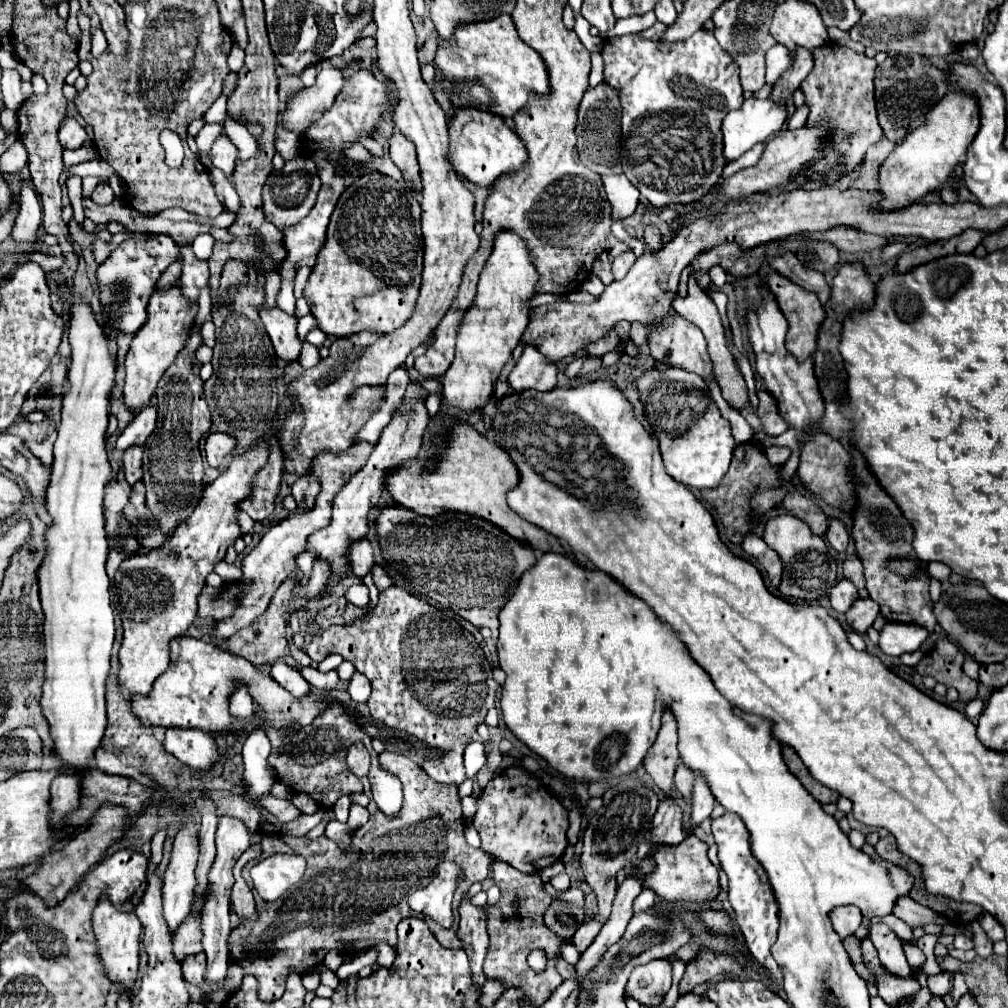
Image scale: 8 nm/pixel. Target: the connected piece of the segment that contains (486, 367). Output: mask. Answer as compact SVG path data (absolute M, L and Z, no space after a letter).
M500 230L496 234L492 254L480 274L476 300L466 312L458 332L454 362L442 378L446 404L462 410L476 410L492 400L494 382L506 360L512 358L514 346L526 330L526 312L530 312L530 300L538 294L534 288L536 282L538 272L534 264L530 264L528 244L518 238L518 234Z

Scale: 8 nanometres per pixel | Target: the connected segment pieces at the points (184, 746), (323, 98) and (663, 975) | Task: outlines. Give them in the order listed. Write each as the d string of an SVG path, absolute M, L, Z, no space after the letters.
M168 728L164 734L164 748L192 768L210 768L218 758L214 736L202 730Z
M326 64L318 76L316 84L288 96L282 110L282 128L294 134L302 134L312 122L322 118L324 110L330 108L336 94L342 88L344 74L338 68Z
M652 960L650 964L634 968L626 992L630 992L642 1006L658 1006L672 986L670 960Z

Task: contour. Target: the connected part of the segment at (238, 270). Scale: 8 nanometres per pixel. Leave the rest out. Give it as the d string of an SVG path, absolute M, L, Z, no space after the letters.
M228 260L222 272L222 280L220 280L220 288L218 288L218 296L224 302L226 300L226 290L232 286L242 286L246 284L246 264L242 260Z

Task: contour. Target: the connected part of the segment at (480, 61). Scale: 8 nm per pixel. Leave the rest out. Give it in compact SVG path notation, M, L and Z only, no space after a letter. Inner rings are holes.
M500 14L488 22L458 26L456 34L448 42L440 42L434 64L442 70L446 90L456 104L488 110L504 118L512 118L520 108L524 108L528 102L528 92L538 98L550 94L550 78L542 56L520 40L516 24L508 14ZM474 86L484 86L490 90L490 100L476 100L472 96Z

